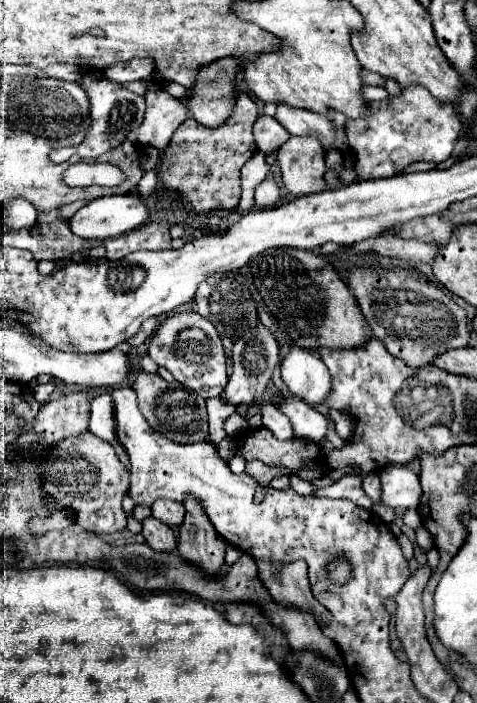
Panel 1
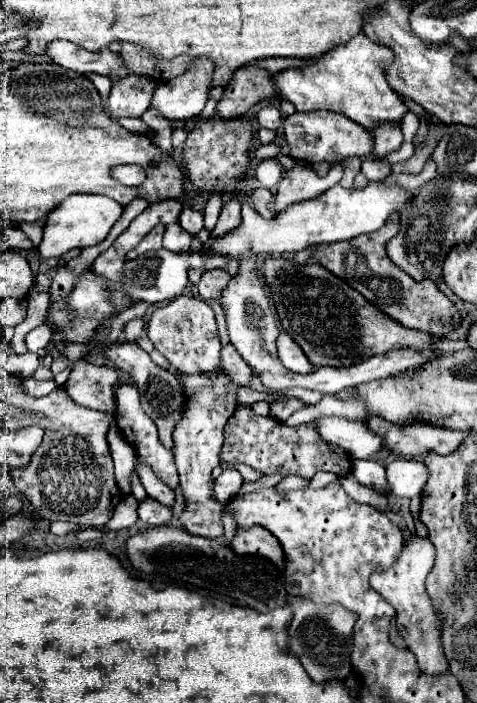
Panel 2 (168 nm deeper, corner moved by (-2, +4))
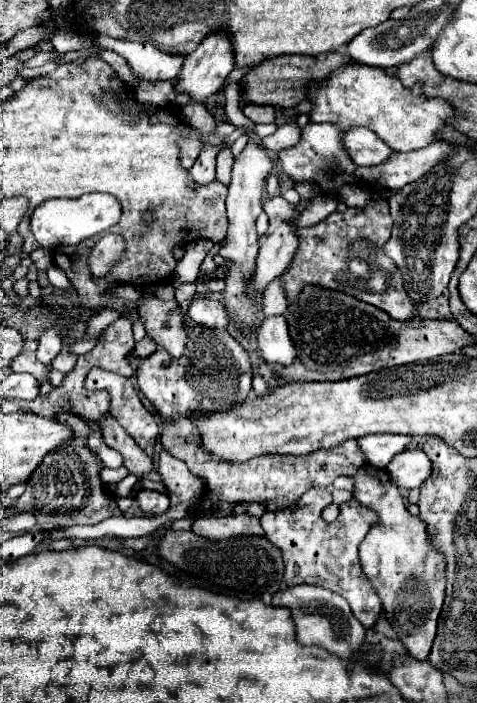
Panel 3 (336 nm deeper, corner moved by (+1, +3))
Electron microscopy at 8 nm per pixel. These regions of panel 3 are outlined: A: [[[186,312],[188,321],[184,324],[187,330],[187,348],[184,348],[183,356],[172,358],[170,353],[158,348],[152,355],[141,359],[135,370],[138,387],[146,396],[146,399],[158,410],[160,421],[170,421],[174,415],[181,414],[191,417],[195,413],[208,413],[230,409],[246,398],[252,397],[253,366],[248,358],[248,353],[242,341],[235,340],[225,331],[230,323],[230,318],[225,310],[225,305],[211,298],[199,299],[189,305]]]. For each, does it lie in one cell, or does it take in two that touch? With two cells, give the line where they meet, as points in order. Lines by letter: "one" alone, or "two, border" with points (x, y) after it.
A: two, border (188, 320), (205, 327), (216, 327), (224, 331)

